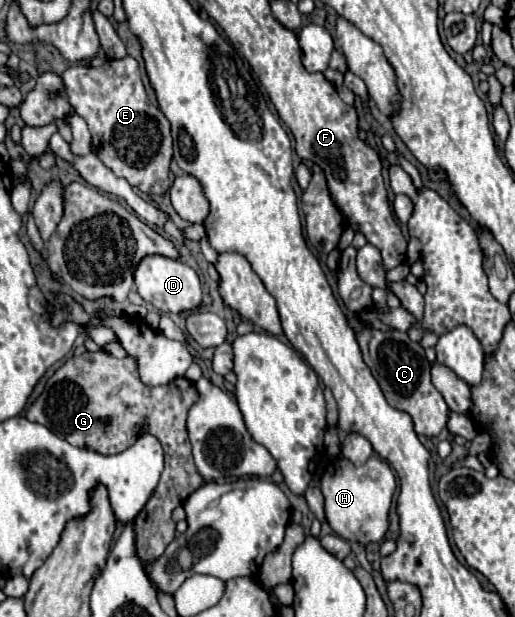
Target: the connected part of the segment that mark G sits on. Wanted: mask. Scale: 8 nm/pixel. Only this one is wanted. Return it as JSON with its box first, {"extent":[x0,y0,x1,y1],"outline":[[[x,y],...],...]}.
{"extent":[26,350,206,572],"outline":[[[98,350],[98,352],[86,352],[84,356],[72,356],[62,368],[56,370],[56,374],[46,382],[44,392],[38,396],[38,400],[30,406],[26,412],[26,418],[38,424],[44,424],[52,434],[60,436],[62,440],[70,442],[72,446],[78,448],[88,448],[92,452],[98,452],[102,456],[112,454],[112,452],[122,452],[122,446],[132,446],[136,438],[140,436],[140,430],[146,428],[148,434],[156,436],[164,448],[164,472],[162,478],[146,502],[146,508],[140,510],[140,514],[134,520],[134,532],[136,532],[136,556],[140,558],[144,572],[152,572],[152,564],[162,556],[166,546],[174,540],[174,520],[172,520],[172,510],[182,504],[196,488],[206,484],[206,480],[200,476],[192,452],[190,452],[190,442],[188,442],[188,432],[186,432],[186,414],[190,406],[196,402],[198,394],[194,388],[194,382],[186,378],[176,378],[164,386],[148,386],[140,380],[138,364],[132,356],[126,356],[122,360]]]}

